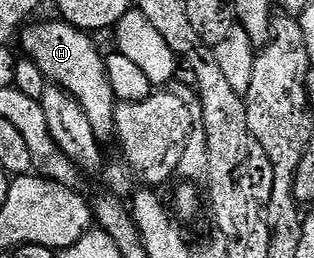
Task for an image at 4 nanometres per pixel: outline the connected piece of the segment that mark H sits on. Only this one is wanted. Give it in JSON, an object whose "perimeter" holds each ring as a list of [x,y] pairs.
{"perimeter":[[[62,19],[54,20],[39,21],[36,25],[28,24],[22,30],[23,53],[41,69],[48,82],[59,85],[66,93],[72,93],[78,99],[85,115],[89,117],[89,123],[93,125],[96,137],[110,138],[115,131],[117,98],[109,83],[104,54],[99,54],[98,47],[91,42],[90,32],[68,25]]]}

